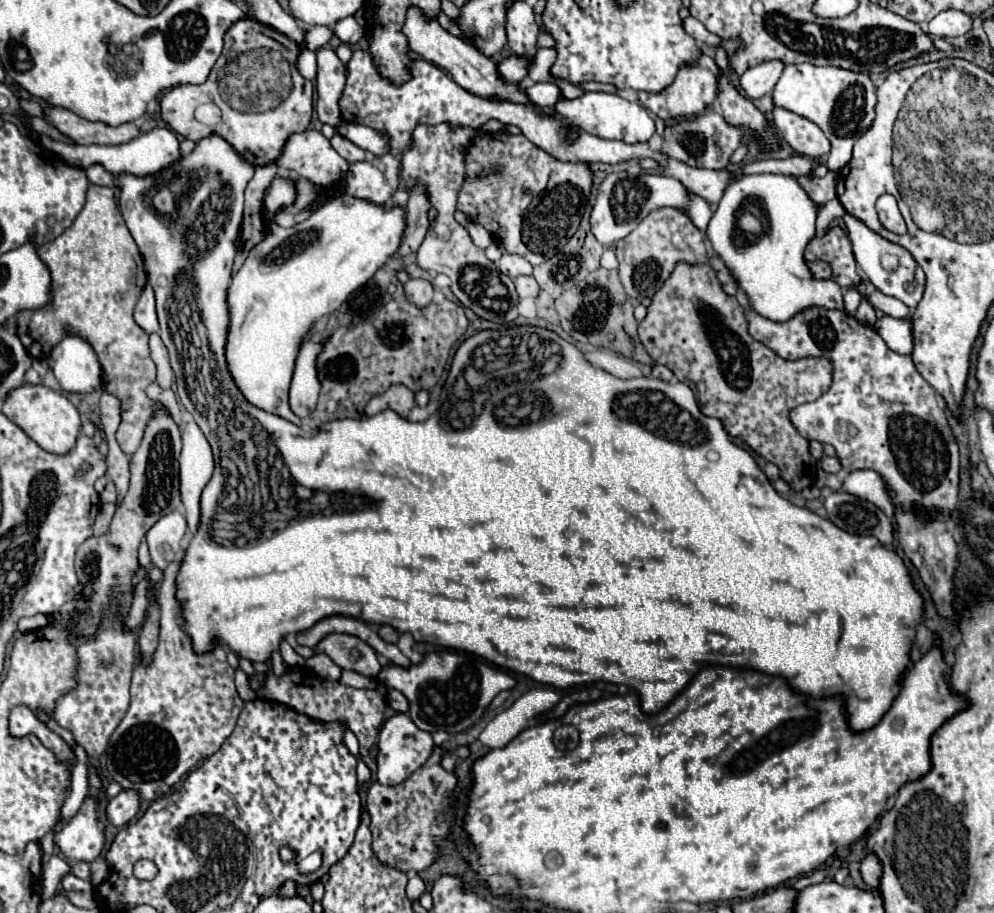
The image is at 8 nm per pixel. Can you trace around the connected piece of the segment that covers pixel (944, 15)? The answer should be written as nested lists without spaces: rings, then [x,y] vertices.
[[[944,10],[928,22],[928,32],[942,38],[964,36],[972,28],[972,18],[960,10]]]

